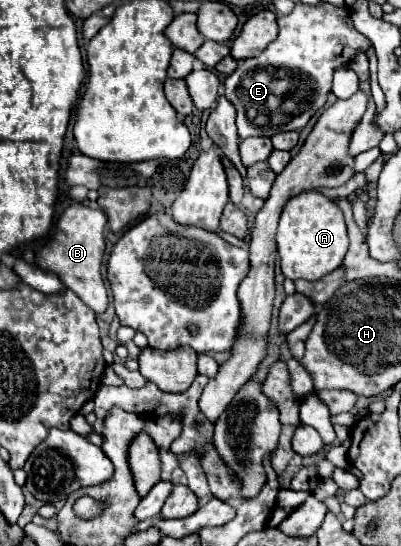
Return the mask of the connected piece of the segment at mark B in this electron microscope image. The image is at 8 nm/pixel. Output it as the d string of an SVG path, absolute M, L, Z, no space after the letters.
M71 204L57 220L55 230L51 232L51 240L41 246L35 254L35 264L43 270L51 270L59 276L63 286L71 288L93 312L101 314L107 308L107 290L101 278L101 260L105 250L103 228L107 224L107 216L97 207L85 204Z

